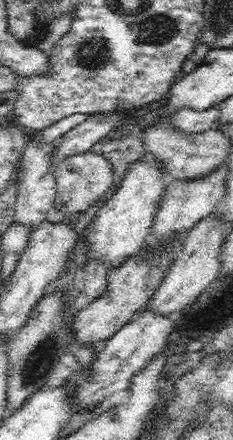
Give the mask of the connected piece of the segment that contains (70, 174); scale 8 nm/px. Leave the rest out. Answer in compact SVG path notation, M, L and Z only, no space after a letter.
M90 151L58 160L52 166L52 173L56 181L53 207L62 210L66 215L84 212L90 208L106 194L113 182L113 166L110 161L104 155Z

